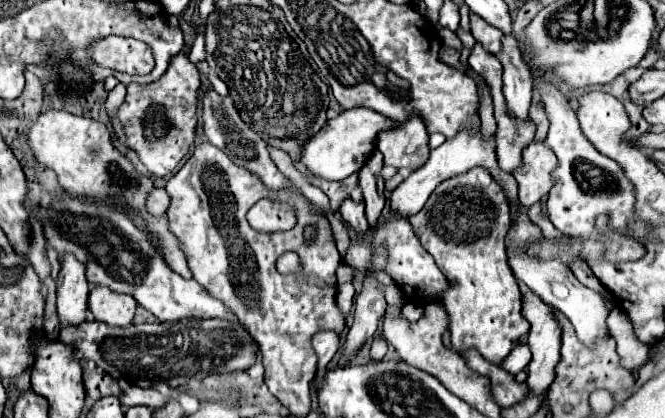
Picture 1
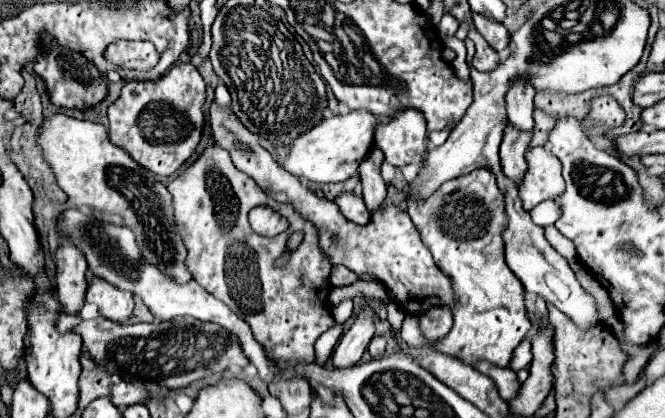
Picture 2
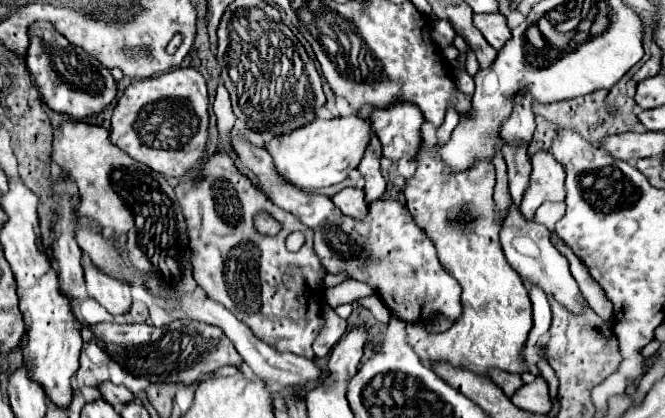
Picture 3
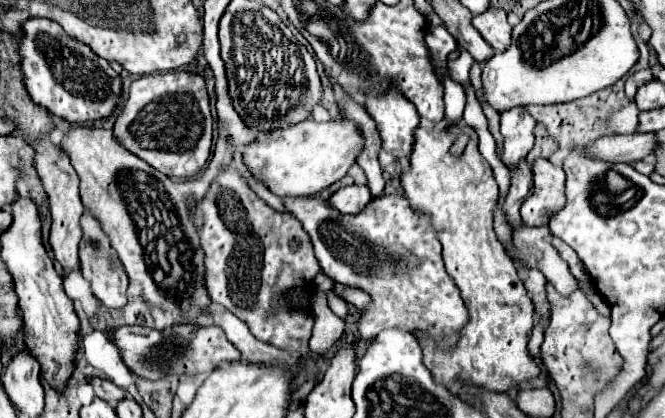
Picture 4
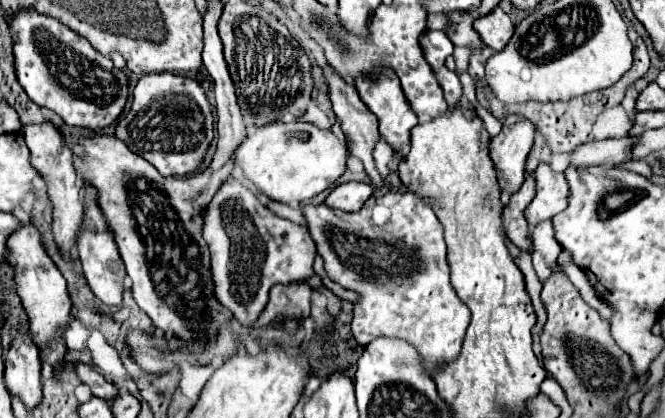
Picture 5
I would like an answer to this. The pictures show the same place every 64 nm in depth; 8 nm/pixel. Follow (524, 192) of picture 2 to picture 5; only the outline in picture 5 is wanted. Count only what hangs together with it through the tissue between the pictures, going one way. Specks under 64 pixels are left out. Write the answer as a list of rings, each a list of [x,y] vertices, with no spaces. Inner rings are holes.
[[[538,164],[534,170],[536,196],[524,210],[524,218],[530,226],[538,226],[562,212],[568,204],[568,188],[562,172],[554,172],[548,164]]]

